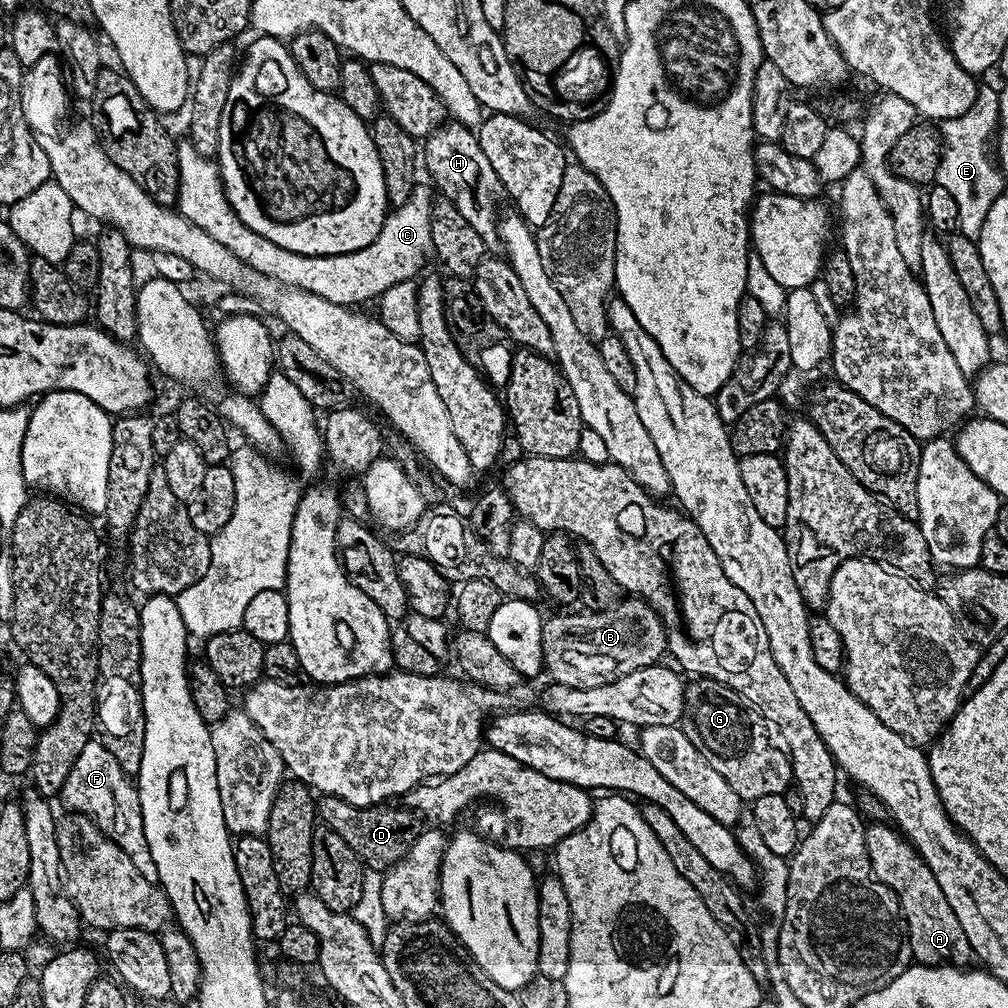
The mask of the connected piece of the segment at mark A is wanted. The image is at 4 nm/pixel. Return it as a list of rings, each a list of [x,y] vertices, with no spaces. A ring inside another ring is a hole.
[[[872,822],[867,825],[864,837],[866,850],[872,863],[872,875],[883,887],[889,888],[900,900],[900,913],[904,915],[904,925],[908,927],[908,941],[912,958],[918,964],[951,964],[953,966],[968,966],[973,963],[972,947],[966,942],[966,934],[954,910],[950,910],[950,902],[946,902],[946,894],[942,894],[942,886],[938,886],[938,878],[926,866],[919,852],[908,843],[907,839],[895,827],[884,822]]]

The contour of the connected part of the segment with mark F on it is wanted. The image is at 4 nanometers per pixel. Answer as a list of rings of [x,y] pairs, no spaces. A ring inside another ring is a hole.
[[[93,738],[82,747],[73,768],[66,775],[66,782],[62,786],[59,799],[64,799],[65,809],[81,816],[91,816],[92,821],[102,829],[138,866],[138,874],[142,878],[158,881],[158,866],[154,866],[154,857],[150,855],[150,846],[146,842],[146,830],[142,822],[140,809],[140,793],[137,785],[124,773],[122,766],[114,762],[114,754],[106,750],[99,739]]]

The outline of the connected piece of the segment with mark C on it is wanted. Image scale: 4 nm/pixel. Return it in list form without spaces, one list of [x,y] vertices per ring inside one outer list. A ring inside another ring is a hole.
[[[191,142],[177,143],[176,153],[180,163],[180,215],[194,226],[206,230],[210,238],[222,242],[222,246],[230,249],[242,262],[289,288],[301,288],[335,304],[360,306],[363,300],[375,301],[387,288],[398,282],[415,279],[424,258],[431,255],[430,222],[434,190],[429,183],[415,184],[408,200],[389,213],[383,222],[380,237],[370,242],[370,246],[337,256],[303,256],[274,246],[274,242],[262,238],[262,234],[250,230],[240,221],[228,205],[224,181],[220,178],[215,159],[198,154]]]

